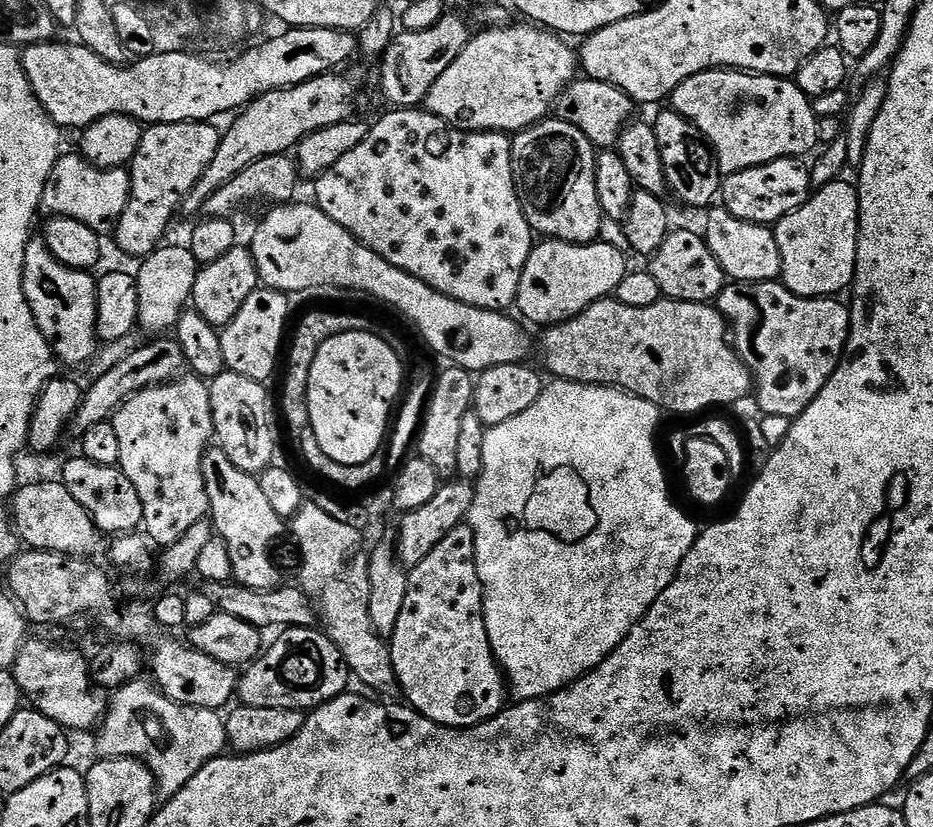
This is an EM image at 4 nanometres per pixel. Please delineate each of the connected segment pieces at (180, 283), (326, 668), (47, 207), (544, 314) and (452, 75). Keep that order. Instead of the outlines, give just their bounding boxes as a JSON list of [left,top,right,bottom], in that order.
[[136,246,198,334],[238,627,350,713],[40,154,130,234],[515,239,630,325],[426,22,578,134]]

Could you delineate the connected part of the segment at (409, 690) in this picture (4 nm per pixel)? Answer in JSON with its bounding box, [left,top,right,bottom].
[390,522,510,729]

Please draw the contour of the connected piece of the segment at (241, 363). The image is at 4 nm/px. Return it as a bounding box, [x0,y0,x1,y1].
[219,286,292,382]

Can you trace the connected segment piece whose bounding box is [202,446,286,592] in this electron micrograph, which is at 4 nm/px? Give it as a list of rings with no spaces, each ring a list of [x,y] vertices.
[[[219,446],[209,447],[205,452],[202,474],[215,535],[221,536],[226,542],[226,550],[230,550],[232,580],[244,588],[253,588],[255,592],[277,587],[281,580],[276,564],[271,560],[272,543],[286,532],[286,524],[278,514],[274,514],[270,502],[262,495],[259,479],[234,466]]]

